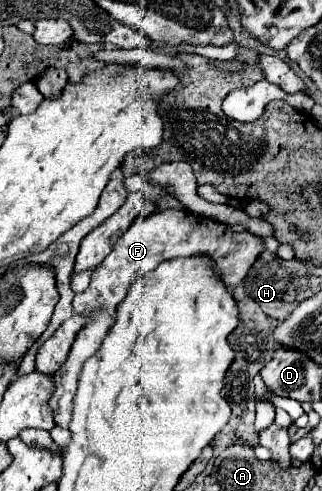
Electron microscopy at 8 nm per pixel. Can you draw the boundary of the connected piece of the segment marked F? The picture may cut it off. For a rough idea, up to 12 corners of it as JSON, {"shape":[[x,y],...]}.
{"shape":[[185,209],[139,217],[91,273],[73,311],[89,313],[49,399],[69,425],[79,371],[137,277],[205,255],[233,289],[261,237]]}

